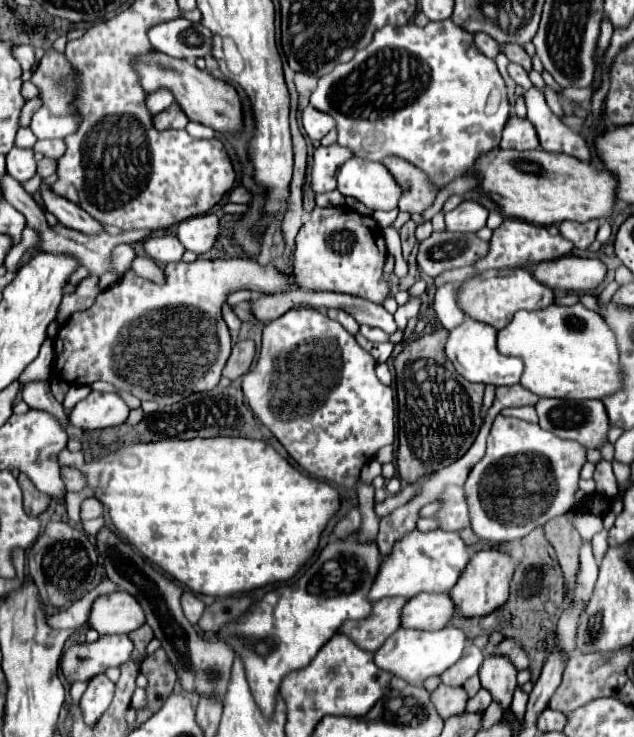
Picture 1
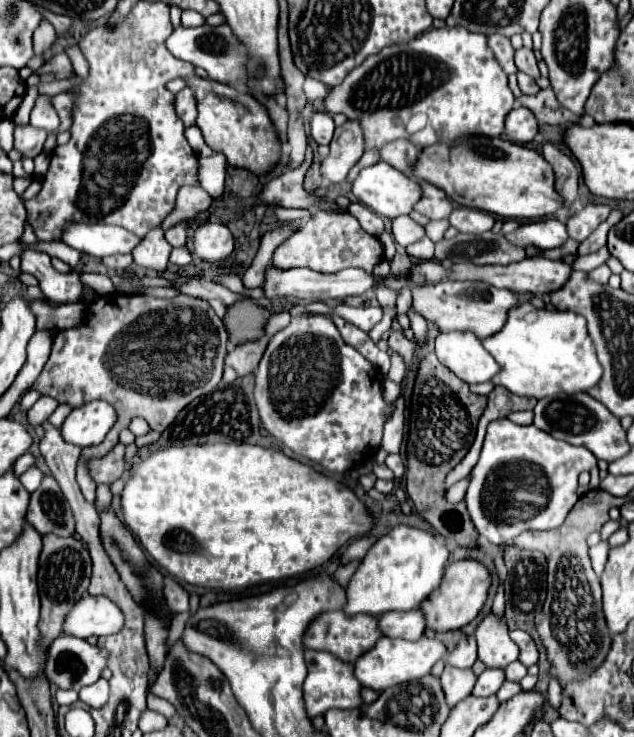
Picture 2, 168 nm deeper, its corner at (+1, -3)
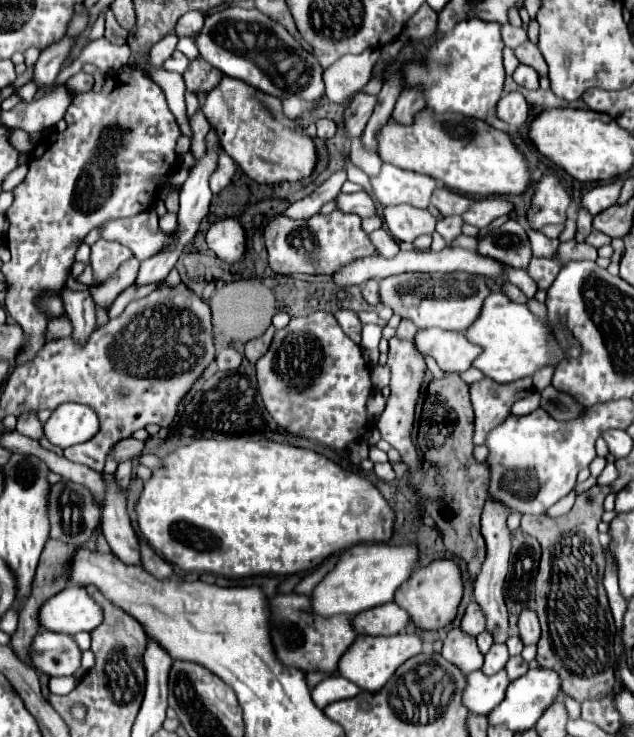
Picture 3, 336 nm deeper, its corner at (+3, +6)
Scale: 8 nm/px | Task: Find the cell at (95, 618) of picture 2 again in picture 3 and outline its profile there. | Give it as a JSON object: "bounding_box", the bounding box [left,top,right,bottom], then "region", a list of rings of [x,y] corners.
{"bounding_box":[40,587,102,635],"region":[[[68,587],[56,597],[50,597],[40,609],[42,629],[54,633],[76,635],[80,631],[92,631],[102,623],[100,607],[88,597],[84,587]]]}

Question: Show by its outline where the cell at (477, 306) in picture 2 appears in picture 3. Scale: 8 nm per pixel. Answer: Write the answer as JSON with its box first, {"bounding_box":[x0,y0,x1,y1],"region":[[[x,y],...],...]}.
{"bounding_box":[378,271,490,331],"region":[[[462,271],[456,273],[402,273],[394,277],[384,277],[380,281],[378,299],[382,305],[390,307],[402,319],[410,319],[418,329],[440,327],[448,331],[466,331],[476,317],[480,315],[482,301],[490,289],[484,279],[476,275],[468,275]]]}

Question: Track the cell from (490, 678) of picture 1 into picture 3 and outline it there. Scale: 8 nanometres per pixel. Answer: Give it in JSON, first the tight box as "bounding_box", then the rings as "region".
{"bounding_box":[474,501,512,643],"region":[[[486,501],[484,511],[482,511],[482,535],[486,539],[486,561],[482,565],[480,575],[476,577],[474,583],[474,595],[480,607],[486,613],[486,629],[494,635],[496,643],[504,643],[508,639],[508,613],[504,605],[504,595],[502,595],[502,585],[504,577],[508,573],[508,559],[510,559],[510,549],[512,549],[512,531],[506,525],[508,515],[512,509],[504,509],[504,505],[496,505],[496,501]]]}

